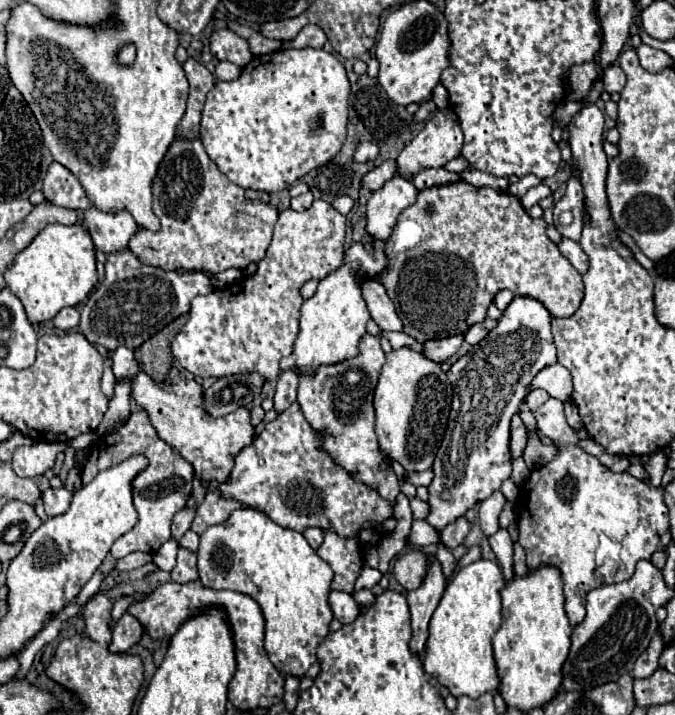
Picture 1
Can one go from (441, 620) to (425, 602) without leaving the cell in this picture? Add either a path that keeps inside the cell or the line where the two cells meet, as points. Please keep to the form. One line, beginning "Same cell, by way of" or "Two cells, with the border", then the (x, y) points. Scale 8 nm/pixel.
Two cells, with the border (421, 656), (424, 654), (425, 644), (428, 640), (430, 619), (436, 607), (440, 604), (440, 599), (442, 599), (447, 585)

